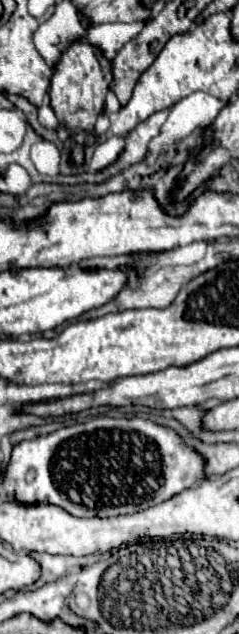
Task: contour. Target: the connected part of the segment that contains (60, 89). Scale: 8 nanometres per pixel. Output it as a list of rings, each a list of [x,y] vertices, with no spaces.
[[[71,43],[69,49],[61,55],[61,61],[51,76],[49,99],[59,123],[67,127],[73,137],[79,133],[93,135],[95,121],[105,109],[105,95],[111,87],[111,81],[111,63],[91,43]]]

